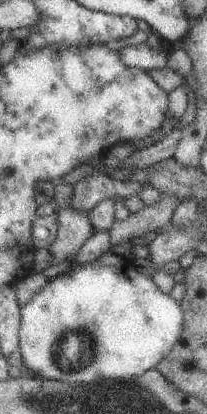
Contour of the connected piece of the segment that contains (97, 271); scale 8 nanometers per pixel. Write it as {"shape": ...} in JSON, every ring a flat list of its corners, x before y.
{"shape":[[98,260,93,263,80,264,82,268,74,270,68,274,59,274,59,276,48,280,45,287,32,294,32,298,28,303,20,308,18,344,19,352,21,352,21,361,31,372,35,372,36,377,41,379,51,379,66,384,81,384,81,386,89,386,95,382,105,382,105,380,130,381,135,376,141,376,147,370,154,369,165,356,171,352,171,348,180,340,181,332,184,328,184,315,181,311,179,303,171,298,170,294,163,294,154,284,151,278,147,278,145,274,138,272,132,262,127,262,122,267,115,268,113,265,104,266,98,264]]}

